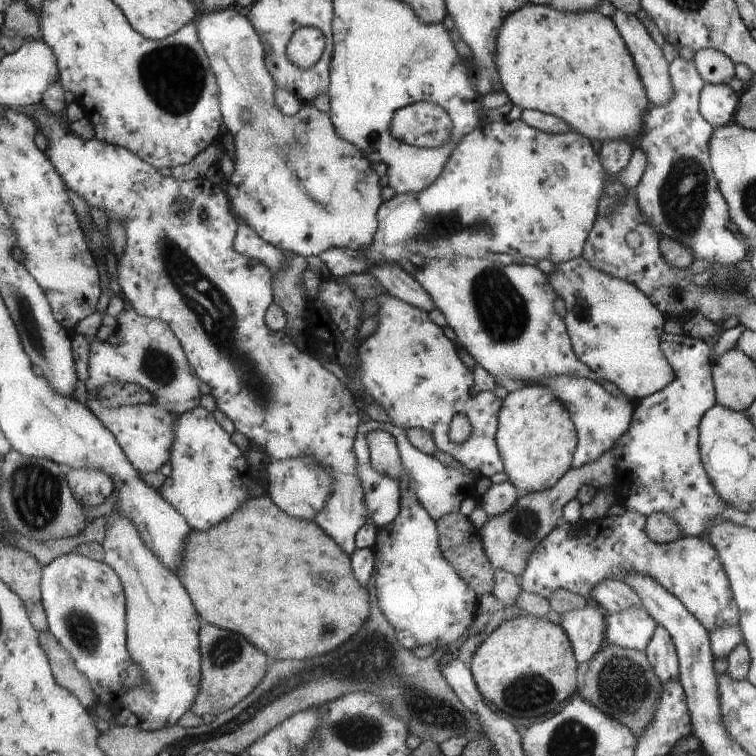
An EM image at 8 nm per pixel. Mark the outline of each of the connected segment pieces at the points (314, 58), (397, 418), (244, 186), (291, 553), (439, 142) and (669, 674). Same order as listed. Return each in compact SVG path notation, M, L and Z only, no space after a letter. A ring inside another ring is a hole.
M316 27L299 29L289 46L291 59L301 67L312 68L320 62L327 47L327 36Z
M392 294L382 295L378 302L381 310L376 314L380 321L374 335L364 341L361 355L364 356L364 378L360 379L376 402L384 405L391 414L394 424L409 431L418 427L426 429L434 435L437 445L444 452L453 454L462 464L472 469L478 476L492 478L494 474L504 470L500 454L498 434L500 426L500 409L503 401L494 392L478 392L476 378L472 370L458 356L456 341L450 340L442 327L432 322L429 312L400 300ZM459 414L468 415L474 432L470 440L462 443L453 441L451 426Z
M225 8L224 10L203 13L198 24L199 35L203 39L203 46L207 47L211 65L218 77L225 124L235 138L235 154L237 156L235 172L223 184L233 202L236 215L242 216L262 238L290 254L308 257L321 256L321 254L327 253L330 249L369 249L374 244L375 238L379 233L379 210L386 202L384 196L382 196L383 187L380 184L382 177L378 176L378 172L374 170L375 164L371 161L371 158L364 154L364 151L359 146L356 146L356 143L350 142L339 133L329 111L324 110L324 107L320 108L320 106L310 103L303 107L297 115L287 115L280 110L276 102L276 91L280 86L278 86L277 80L268 66L264 44L262 44L258 32L256 32L255 23L248 16L240 14L236 8Z
M256 497L249 501L249 504L234 517L223 522L224 526L218 526L216 530L208 532L193 530L188 540L187 556L183 563L183 569L179 574L184 586L187 586L193 598L196 608L204 618L204 623L224 626L228 630L243 634L251 643L260 647L273 662L278 661L307 661L326 656L327 654L343 648L348 641L356 637L371 620L373 613L373 598L368 592L366 585L362 585L355 573L355 566L352 557L332 538L328 531L325 531L316 521L299 519L281 509L272 497Z
M420 101L396 112L391 131L405 143L441 147L451 139L453 126L452 117L443 106Z
M657 625L645 653L661 683L666 685L670 681L679 682L680 667L675 644L662 625Z

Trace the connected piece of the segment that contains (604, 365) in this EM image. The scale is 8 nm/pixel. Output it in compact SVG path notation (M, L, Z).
M583 256L557 264L555 271L547 277L553 289L560 291L560 298L565 302L564 322L575 355L593 373L616 385L632 402L662 390L674 380L674 371L660 348L660 336L664 333L664 323L668 318L641 290L629 282L596 270Z

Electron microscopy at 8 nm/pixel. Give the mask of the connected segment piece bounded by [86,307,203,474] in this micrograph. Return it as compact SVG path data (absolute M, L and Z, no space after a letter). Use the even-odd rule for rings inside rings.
M133 307L118 315L118 326L115 334L105 341L98 336L91 336L92 358L90 365L90 380L87 382L89 407L104 421L104 424L112 430L119 439L119 443L124 447L131 461L137 466L138 470L144 474L160 472L168 462L171 463L173 451L177 444L177 429L183 414L191 410L200 408L202 404L202 388L200 380L202 378L192 374L190 359L184 348L183 342L169 322L141 315ZM112 382L123 382L140 385L142 390L148 389L155 399L154 403L140 403L139 405L121 406L108 408L99 399L100 387Z

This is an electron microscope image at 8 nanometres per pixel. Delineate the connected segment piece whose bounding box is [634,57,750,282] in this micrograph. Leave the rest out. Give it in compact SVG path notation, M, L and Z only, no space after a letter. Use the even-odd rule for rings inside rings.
M682 57L669 62L669 75L673 88L672 100L665 107L655 107L650 104L643 116L643 130L638 141L640 141L640 148L647 156L647 167L634 189L635 199L645 221L660 236L659 240L666 237L685 246L689 250L693 262L706 260L708 266L705 271L708 272L710 280L730 282L734 273L742 271L748 262L750 251L728 229L728 223L731 220L729 206L718 188L711 167L709 140L715 128L704 120L699 111L699 94L705 82L697 71L695 62ZM728 266L736 266L737 270L730 271Z

